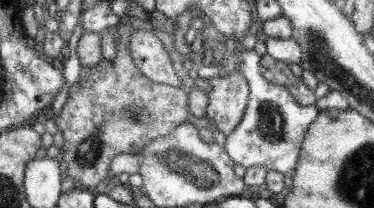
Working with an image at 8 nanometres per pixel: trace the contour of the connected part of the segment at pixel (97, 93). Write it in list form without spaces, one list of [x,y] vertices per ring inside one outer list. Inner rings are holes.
[[[133,19],[133,23],[127,25],[117,25],[115,26],[116,30],[118,31],[119,43],[116,45],[117,49],[117,57],[113,60],[103,59],[101,60],[95,67],[87,68],[82,67],[80,70],[79,81],[74,83],[68,93],[67,103],[65,103],[63,107],[63,111],[61,111],[61,115],[55,118],[51,117],[53,120],[56,120],[56,125],[63,134],[64,143],[63,148],[61,149],[61,153],[63,153],[63,166],[65,176],[73,177],[75,179],[77,187],[84,188],[84,187],[95,187],[95,185],[99,185],[105,177],[107,177],[107,171],[109,171],[109,165],[111,165],[111,159],[115,157],[115,155],[119,155],[119,153],[133,153],[133,155],[140,155],[141,150],[143,150],[143,146],[147,144],[151,144],[153,140],[161,136],[165,136],[172,132],[173,130],[177,129],[179,126],[183,125],[184,123],[188,122],[187,116],[189,115],[189,111],[191,111],[191,107],[189,106],[189,97],[188,97],[188,90],[184,88],[182,85],[180,86],[173,86],[173,85],[165,85],[159,82],[154,82],[153,80],[144,76],[139,68],[135,66],[133,63],[133,59],[130,53],[130,39],[132,37],[133,32],[136,30],[144,30],[145,27],[141,25],[141,21],[135,21]]]

